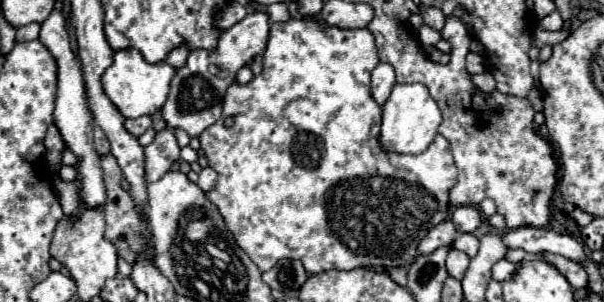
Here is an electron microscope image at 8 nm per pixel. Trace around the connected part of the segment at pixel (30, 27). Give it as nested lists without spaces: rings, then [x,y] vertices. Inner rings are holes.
[[[32,22],[26,26],[20,26],[16,32],[16,42],[28,42],[28,40],[36,40],[40,34],[40,24]]]

